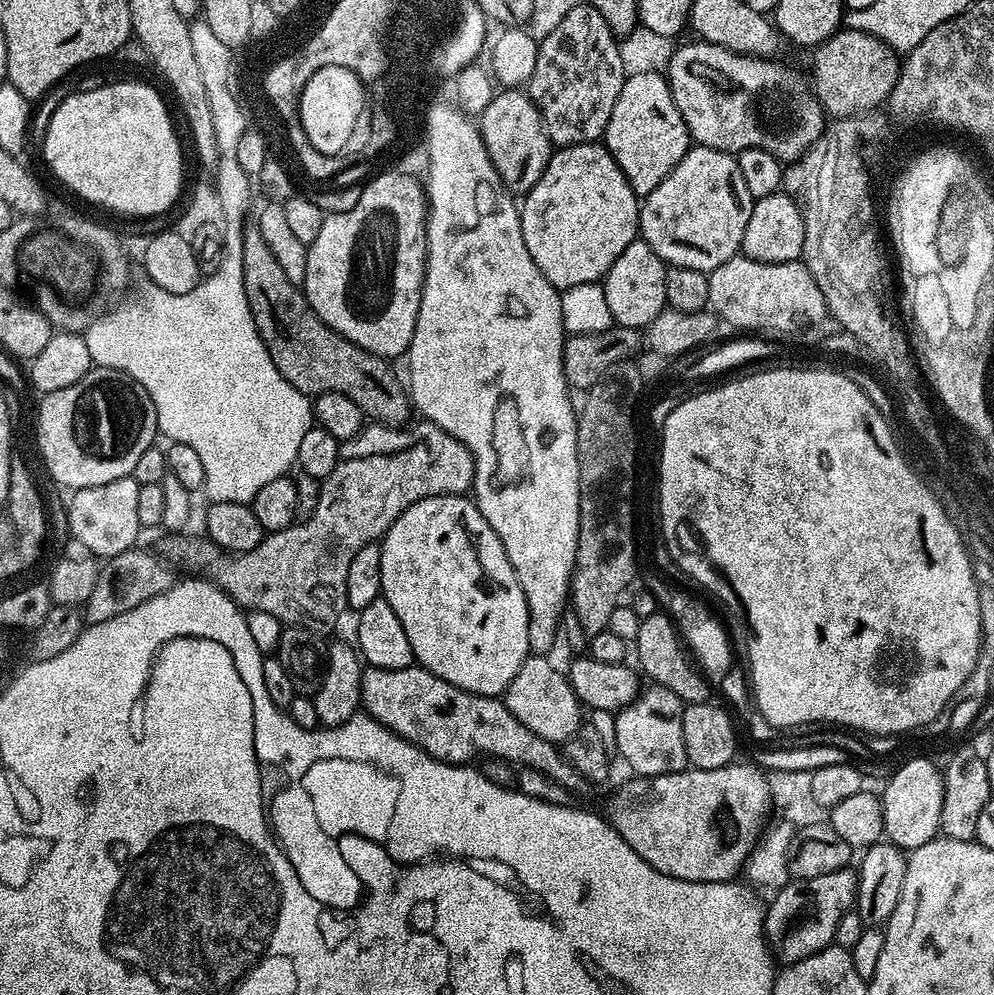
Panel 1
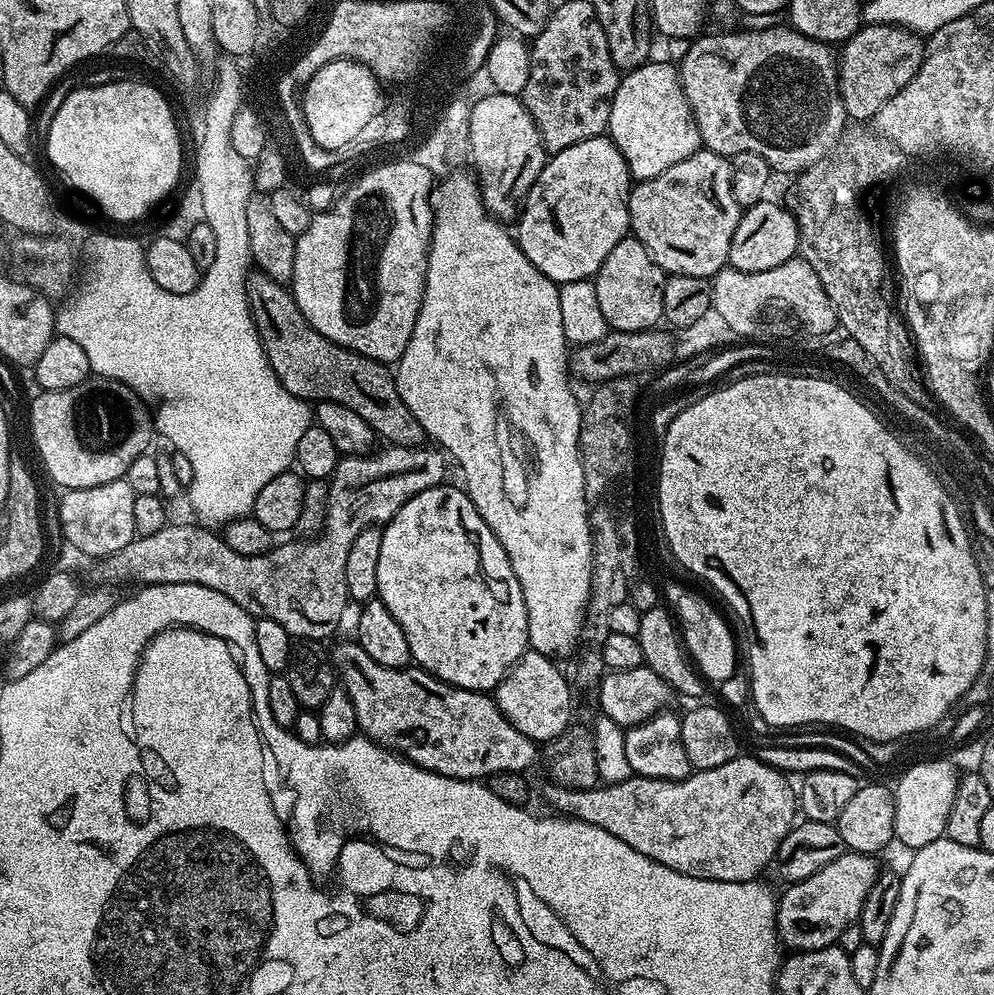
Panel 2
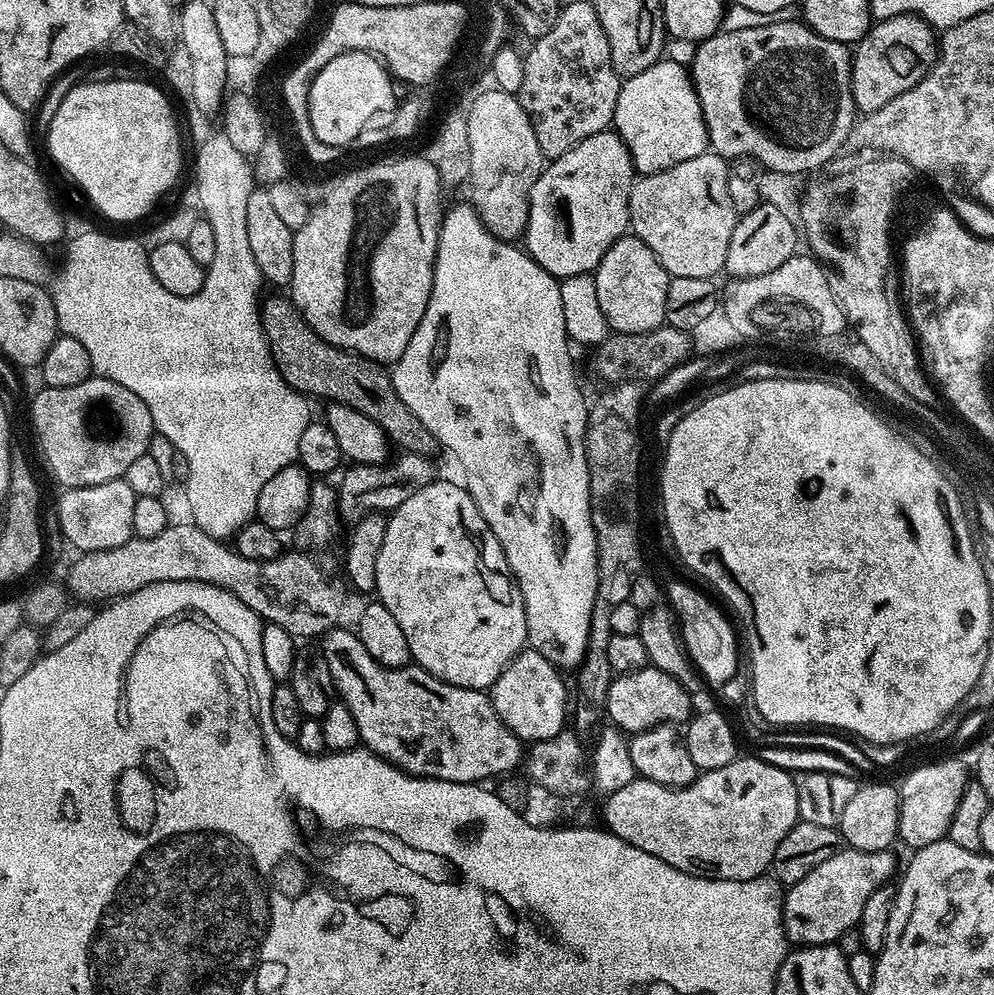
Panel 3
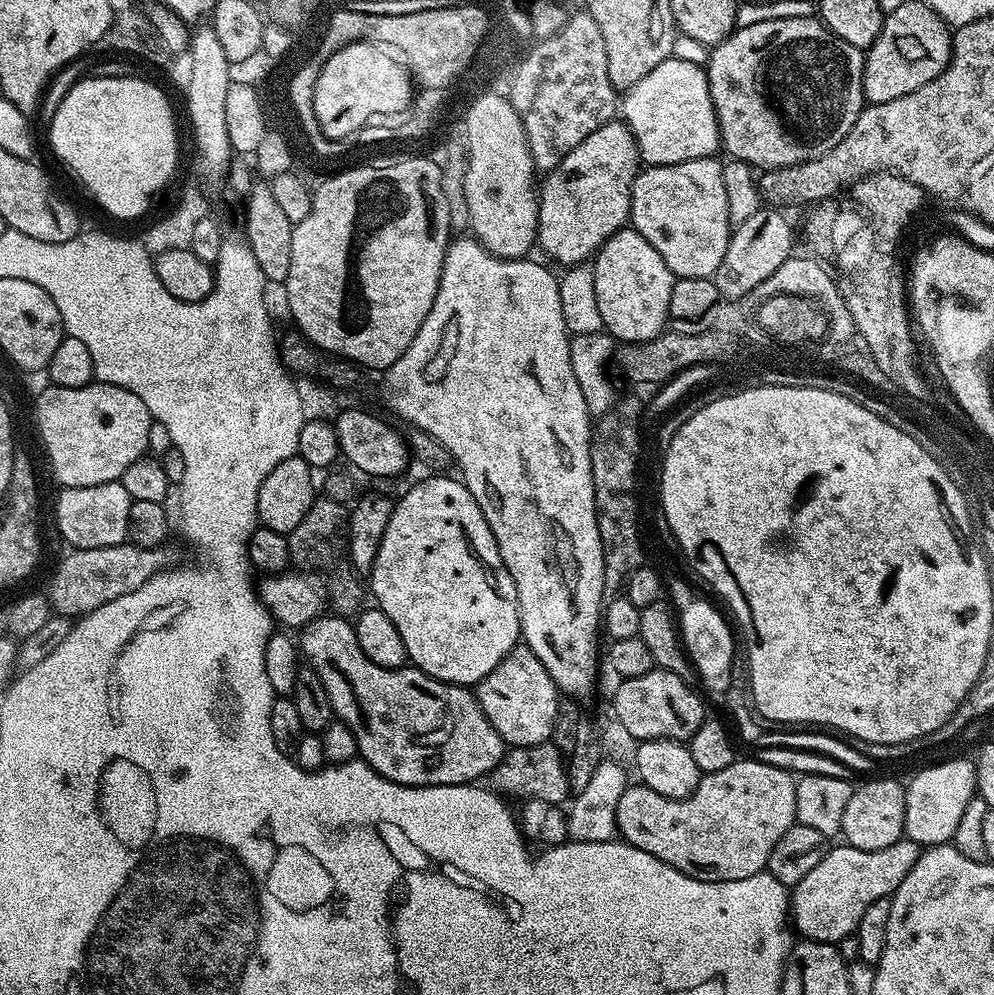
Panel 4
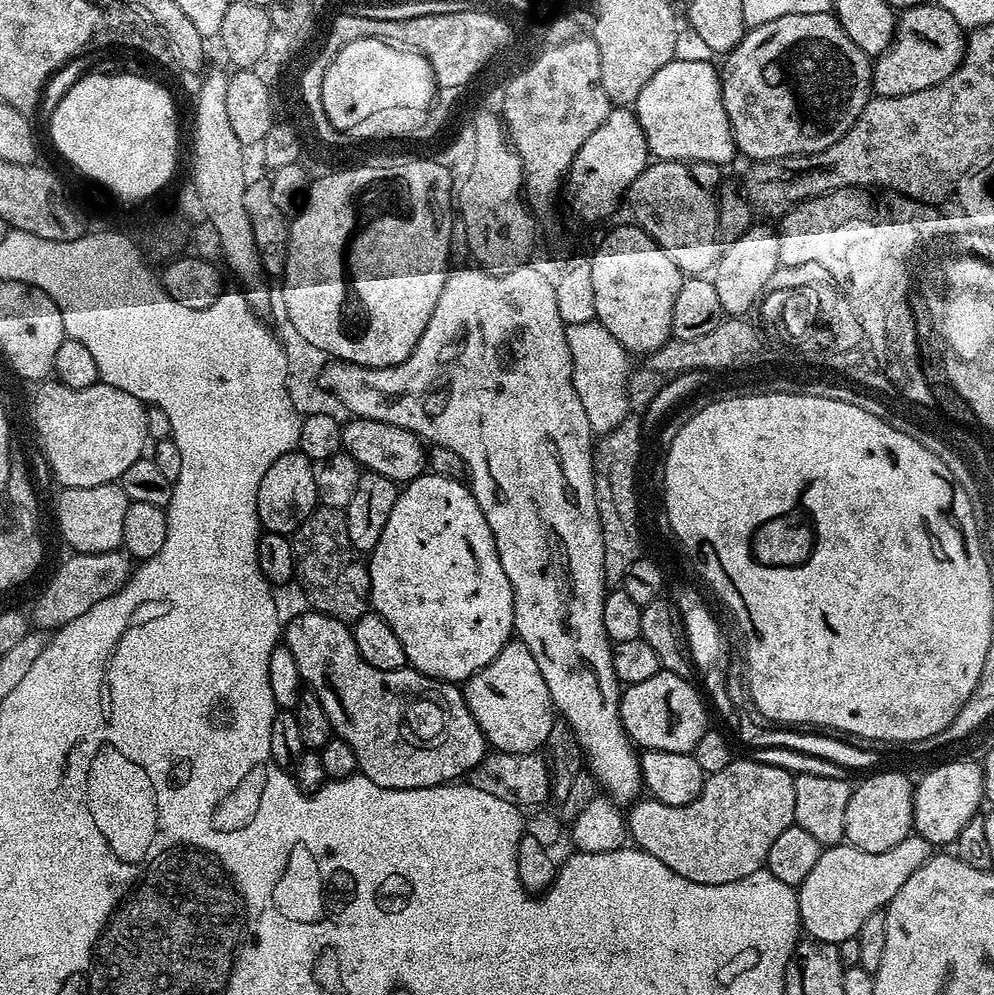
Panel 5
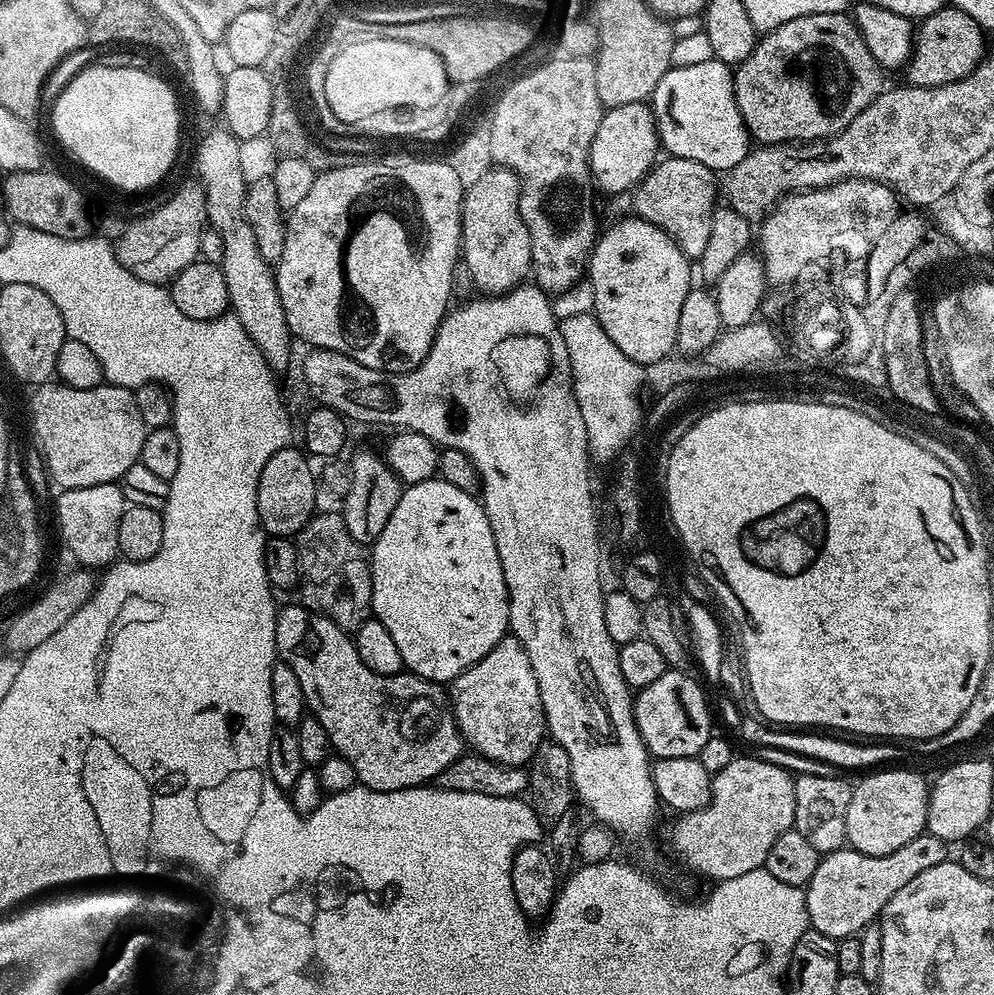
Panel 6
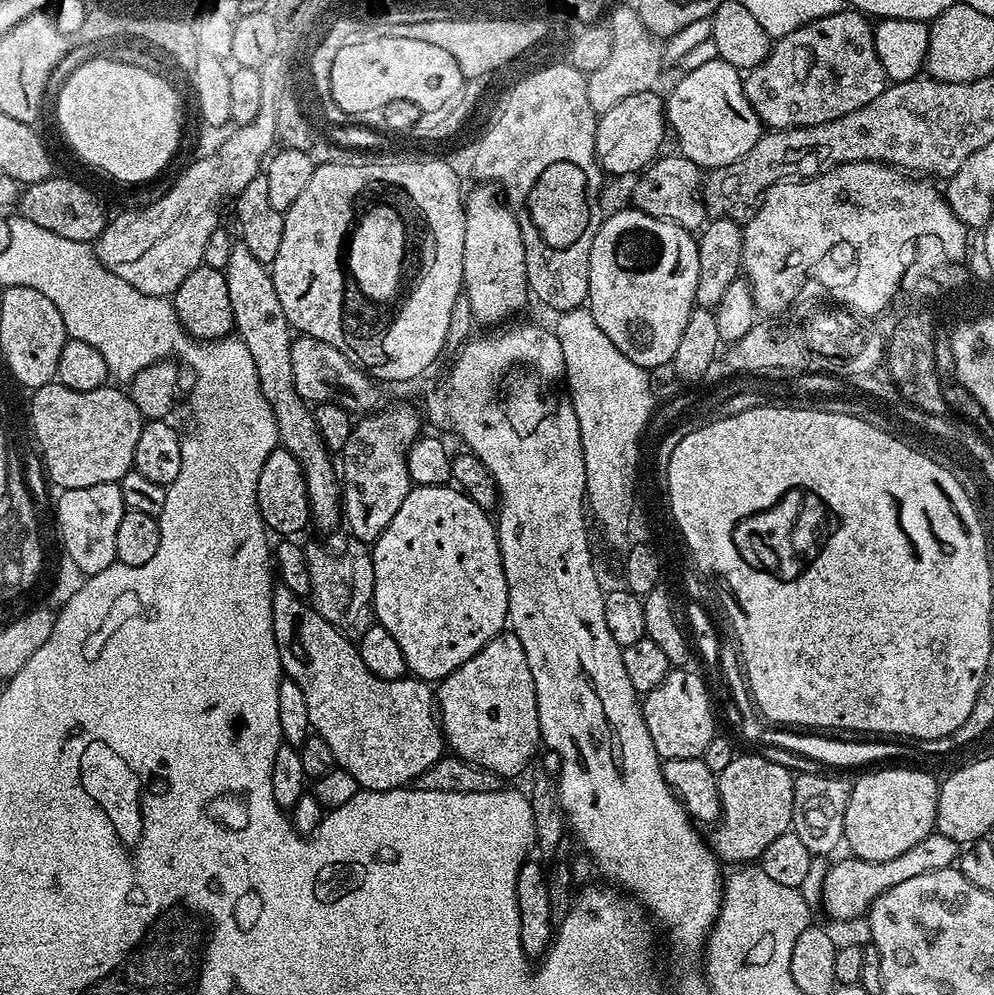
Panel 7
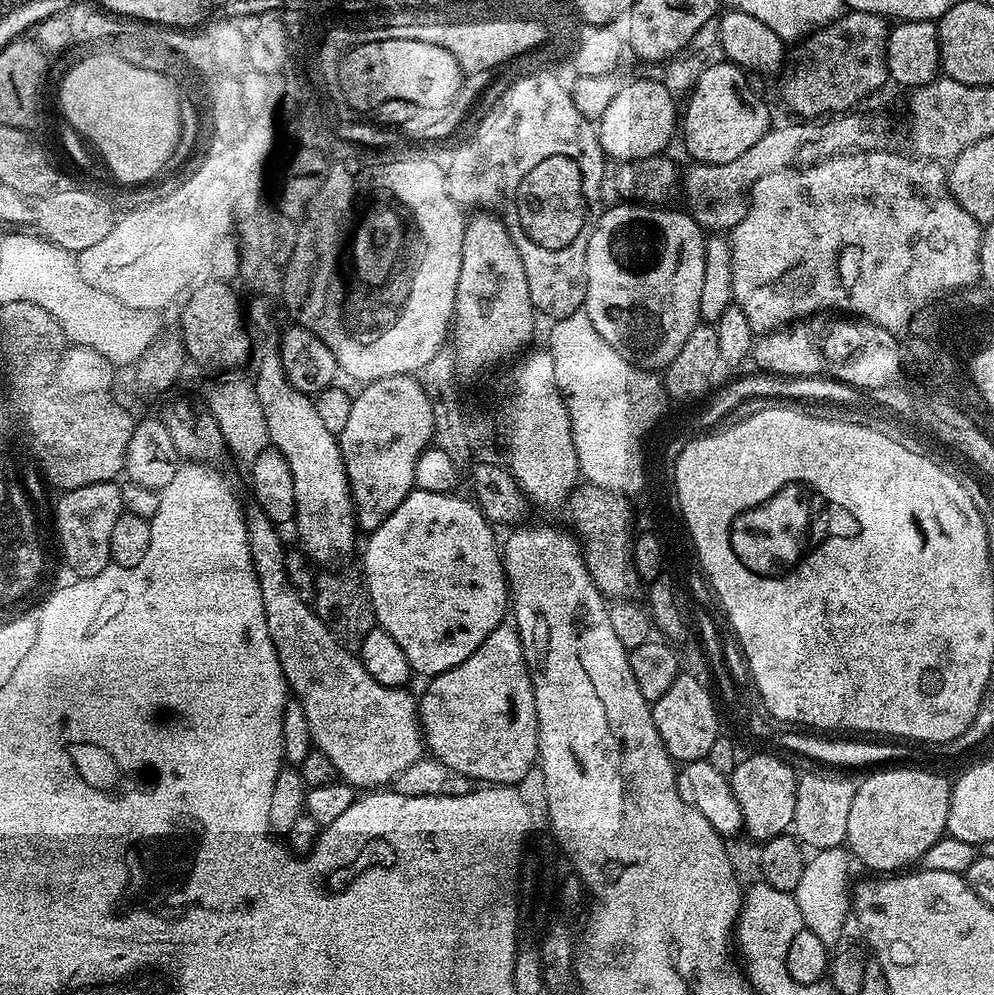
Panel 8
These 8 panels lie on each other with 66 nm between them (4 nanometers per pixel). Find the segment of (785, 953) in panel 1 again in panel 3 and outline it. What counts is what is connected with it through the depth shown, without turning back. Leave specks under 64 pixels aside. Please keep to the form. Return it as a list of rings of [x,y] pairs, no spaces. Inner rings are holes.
[[[844,846],[826,862],[814,866],[806,878],[791,885],[784,892],[784,932],[789,941],[796,946],[836,944],[842,934],[853,931],[870,894],[897,875],[892,855],[891,851],[867,852]]]

